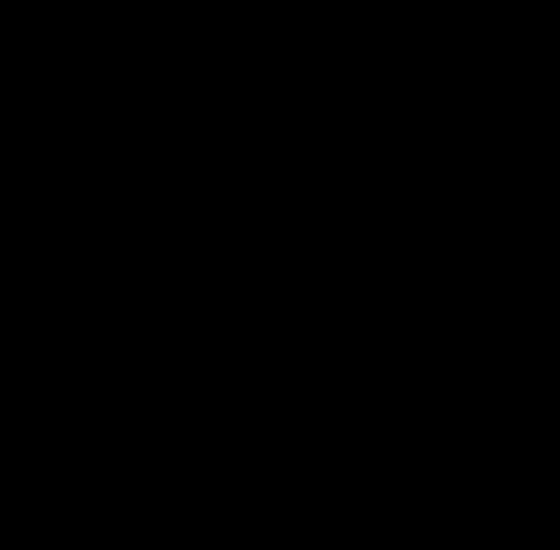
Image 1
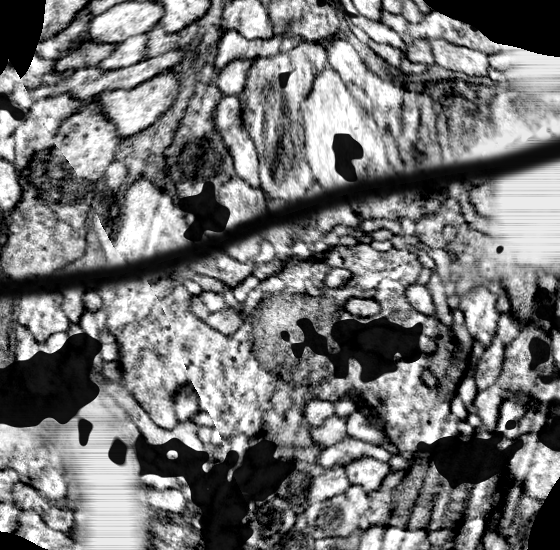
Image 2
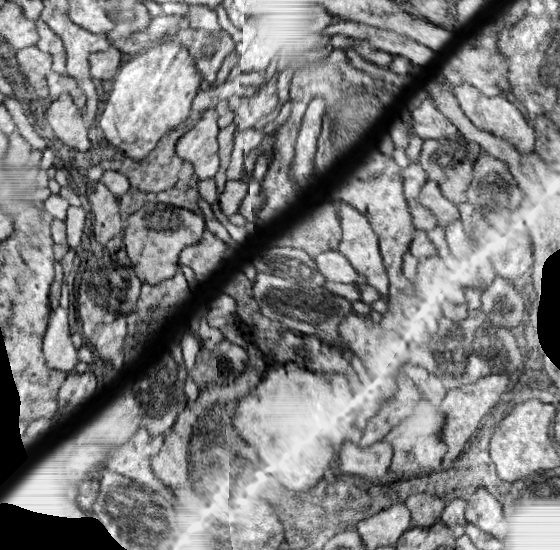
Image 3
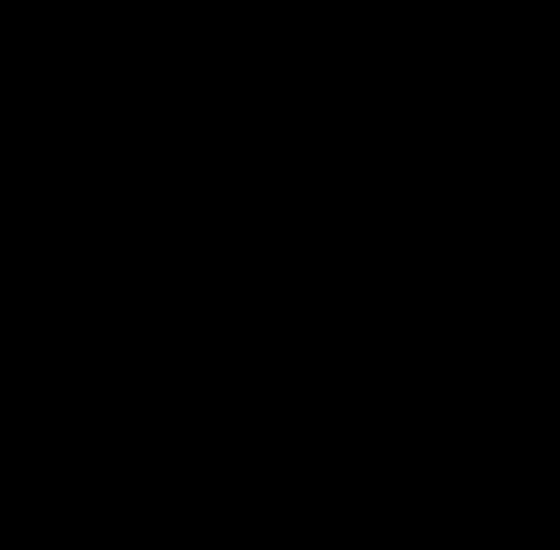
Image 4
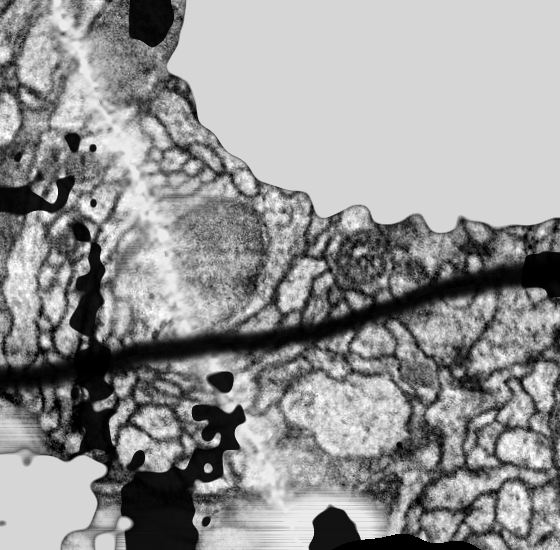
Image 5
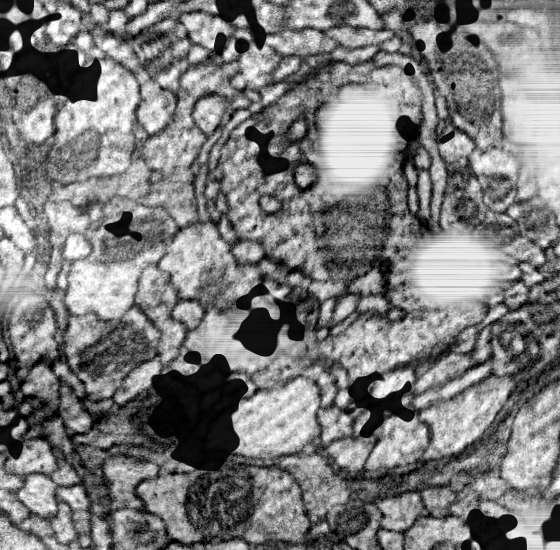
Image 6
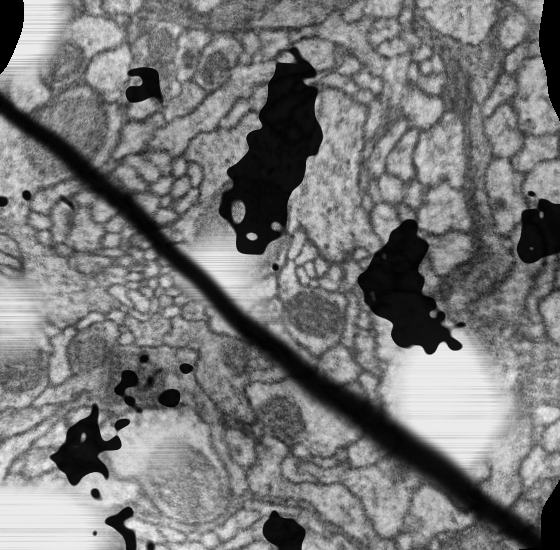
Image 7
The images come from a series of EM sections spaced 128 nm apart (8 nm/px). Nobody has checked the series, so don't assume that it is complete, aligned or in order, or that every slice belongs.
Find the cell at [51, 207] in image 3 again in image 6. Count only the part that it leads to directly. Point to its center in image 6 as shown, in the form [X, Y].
[9, 257]

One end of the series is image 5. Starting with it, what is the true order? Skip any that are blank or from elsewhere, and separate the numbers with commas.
5, 7, 2, 6, 3

